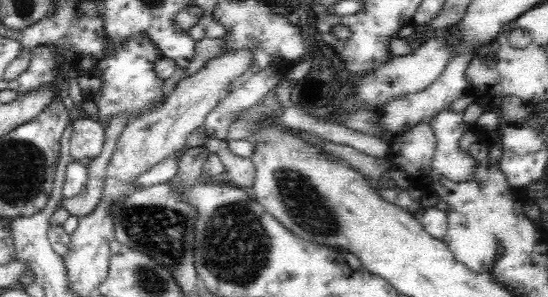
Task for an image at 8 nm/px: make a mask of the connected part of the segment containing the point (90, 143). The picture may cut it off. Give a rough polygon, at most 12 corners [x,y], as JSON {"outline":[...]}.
{"outline":[[97,118],[73,121],[70,157],[87,162],[102,151]]}

